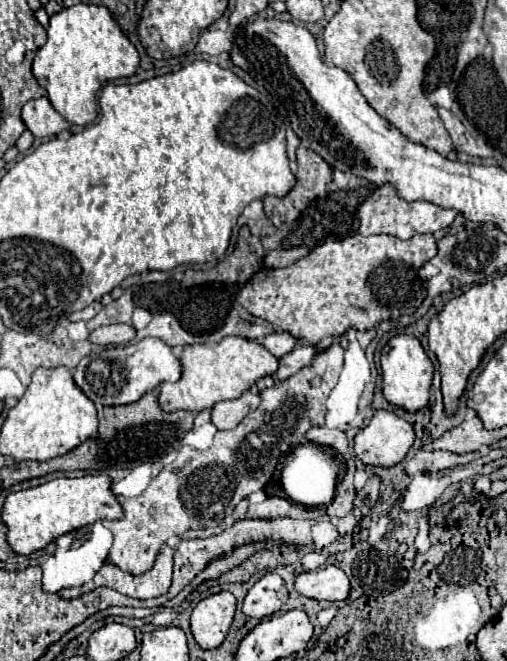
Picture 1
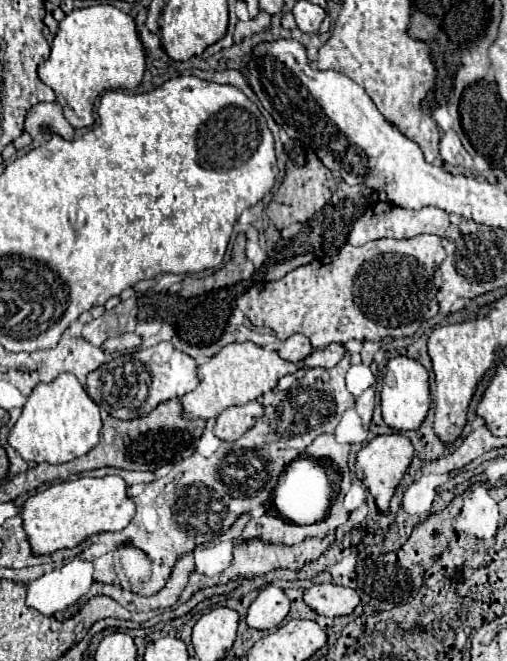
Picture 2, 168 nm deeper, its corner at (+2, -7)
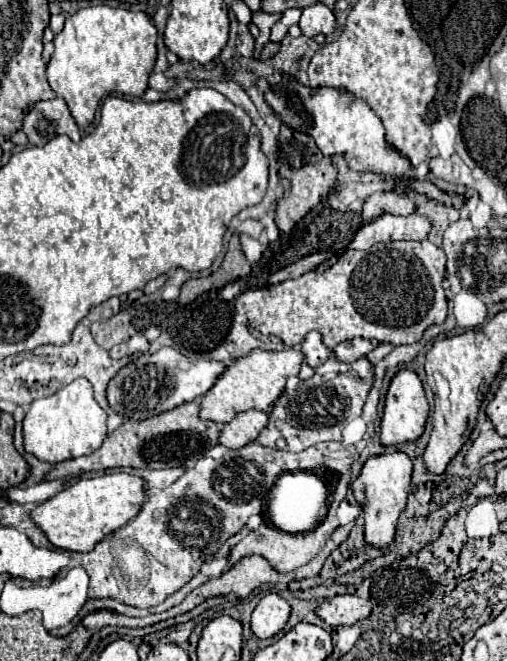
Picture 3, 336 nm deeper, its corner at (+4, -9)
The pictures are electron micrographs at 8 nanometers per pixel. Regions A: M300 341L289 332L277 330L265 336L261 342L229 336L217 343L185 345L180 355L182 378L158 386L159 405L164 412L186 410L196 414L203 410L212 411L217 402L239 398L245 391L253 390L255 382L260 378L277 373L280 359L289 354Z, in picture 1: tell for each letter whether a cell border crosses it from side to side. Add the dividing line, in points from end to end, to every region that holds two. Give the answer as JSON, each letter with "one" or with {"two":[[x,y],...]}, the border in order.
{"A":{"two":[[260,342],[275,356],[280,358]]}}

